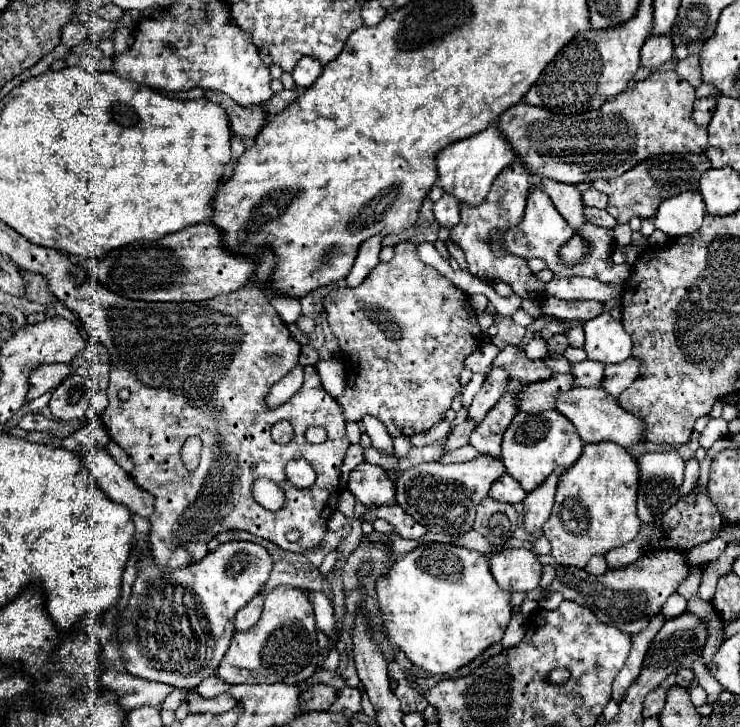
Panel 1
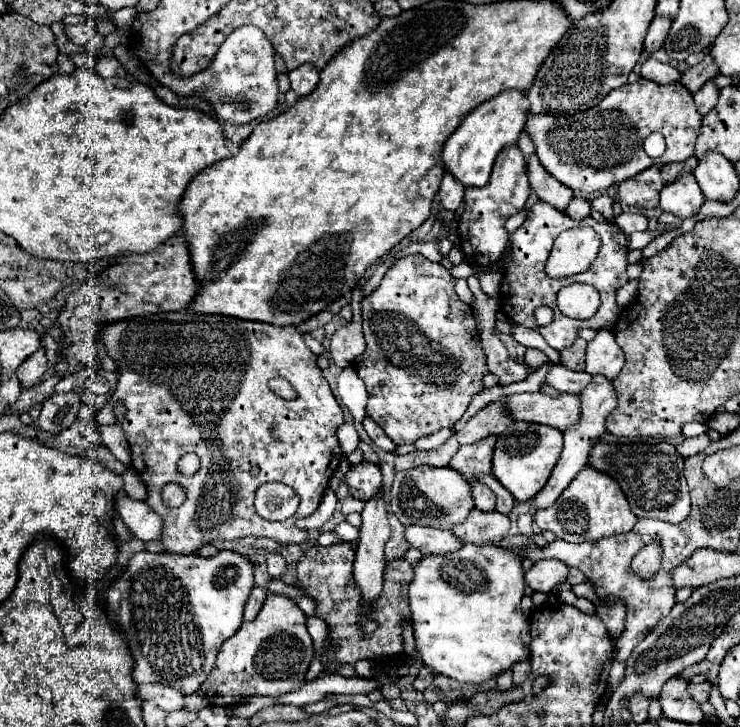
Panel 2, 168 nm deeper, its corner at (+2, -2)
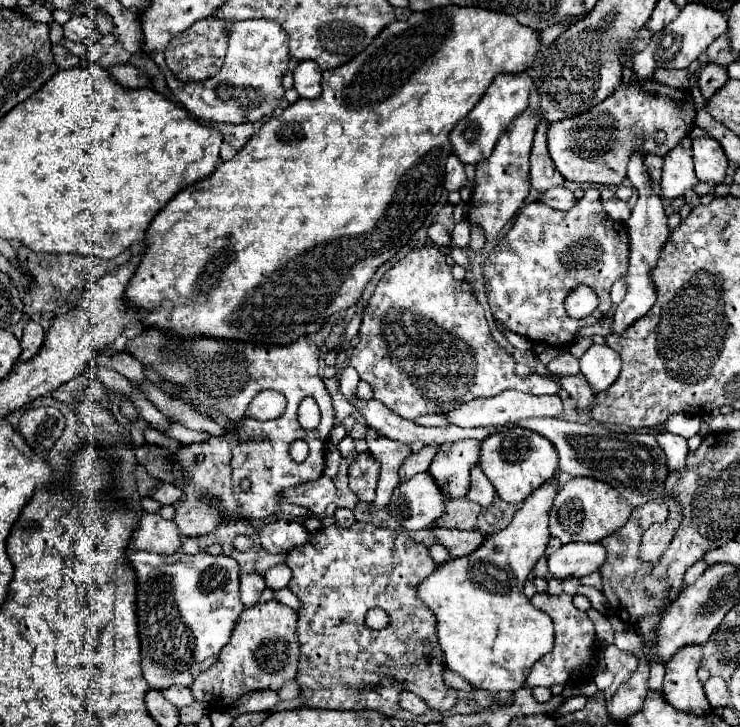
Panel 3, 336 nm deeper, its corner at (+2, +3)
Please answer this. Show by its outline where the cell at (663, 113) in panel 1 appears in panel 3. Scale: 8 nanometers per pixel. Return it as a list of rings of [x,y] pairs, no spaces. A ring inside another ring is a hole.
[[[636,80],[626,86],[620,84],[614,90],[614,94],[610,94],[604,102],[596,104],[588,112],[548,124],[548,132],[546,132],[548,152],[550,152],[550,158],[556,164],[558,172],[570,182],[576,182],[576,184],[598,182],[598,184],[620,186],[622,180],[626,178],[626,166],[634,154],[642,154],[642,156],[656,154],[656,156],[664,158],[674,146],[678,146],[678,142],[682,142],[682,138],[686,138],[690,134],[690,130],[694,126],[694,118],[696,118],[696,106],[694,106],[694,98],[692,98],[690,90],[672,88],[672,86],[660,84],[656,80]],[[656,130],[664,130],[668,134],[668,138],[662,146],[654,144]]]

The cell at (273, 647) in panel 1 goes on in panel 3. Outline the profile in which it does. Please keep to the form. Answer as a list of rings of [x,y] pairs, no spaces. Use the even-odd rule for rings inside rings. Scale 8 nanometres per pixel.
[[[278,600],[260,602],[244,608],[230,642],[222,648],[218,660],[192,682],[190,690],[198,702],[206,702],[214,710],[230,708],[242,694],[254,690],[280,690],[286,680],[296,676],[298,646],[298,612]]]

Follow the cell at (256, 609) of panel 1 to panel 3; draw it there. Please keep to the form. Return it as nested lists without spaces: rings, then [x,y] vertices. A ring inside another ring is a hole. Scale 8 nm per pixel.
[[[256,572],[240,574],[240,596],[242,596],[242,602],[246,608],[260,602],[260,594],[264,588],[266,588],[266,584],[260,574],[256,574]]]

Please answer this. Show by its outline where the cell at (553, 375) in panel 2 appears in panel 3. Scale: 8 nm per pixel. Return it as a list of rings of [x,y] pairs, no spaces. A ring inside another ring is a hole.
[[[438,246],[416,248],[396,266],[386,270],[364,310],[360,340],[350,356],[350,366],[356,368],[360,378],[372,386],[374,398],[394,414],[412,422],[426,414],[448,414],[460,404],[476,398],[490,398],[510,388],[536,396],[558,394],[560,380],[556,376],[530,374],[528,378],[520,378],[514,372],[514,364],[514,358],[492,340],[484,308],[474,298],[472,288],[466,280],[458,282],[452,278],[444,252]]]

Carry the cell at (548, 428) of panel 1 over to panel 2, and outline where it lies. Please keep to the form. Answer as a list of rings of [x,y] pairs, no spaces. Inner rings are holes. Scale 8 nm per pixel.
[[[514,423],[514,433],[502,435],[496,441],[492,457],[492,475],[514,495],[516,501],[530,501],[548,481],[560,453],[562,453],[562,431],[534,425],[534,423]]]

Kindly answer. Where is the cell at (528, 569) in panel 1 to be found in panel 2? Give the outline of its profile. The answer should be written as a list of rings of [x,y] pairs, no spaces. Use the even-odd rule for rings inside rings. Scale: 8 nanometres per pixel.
[[[540,559],[534,563],[530,571],[526,571],[526,583],[534,591],[550,593],[554,591],[560,583],[566,581],[570,567],[558,559]]]

